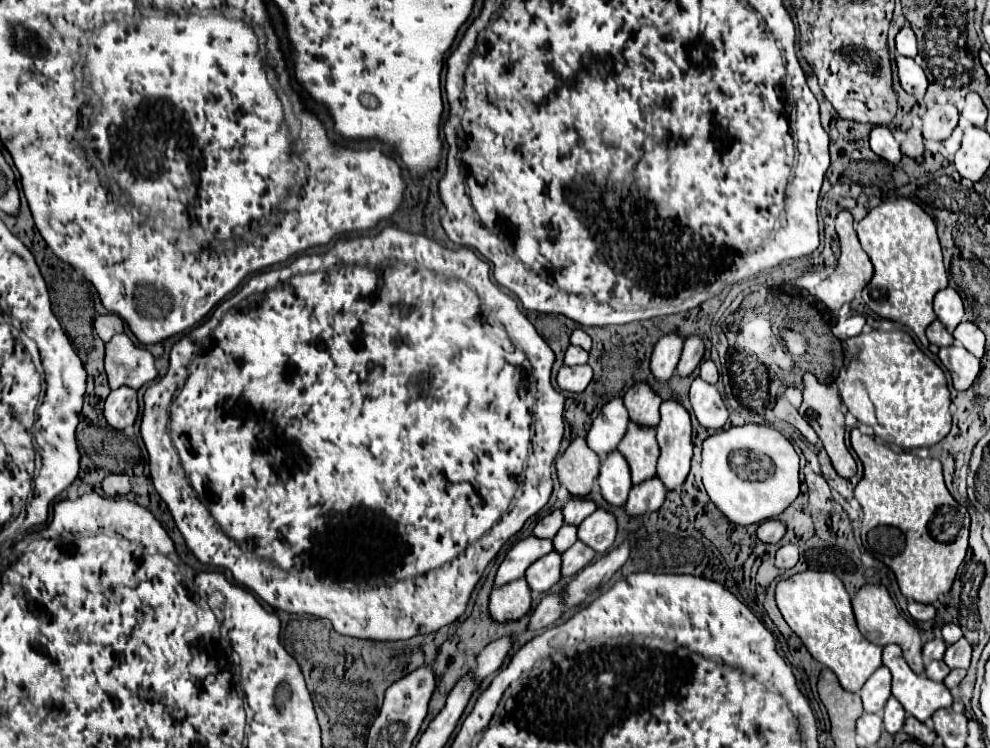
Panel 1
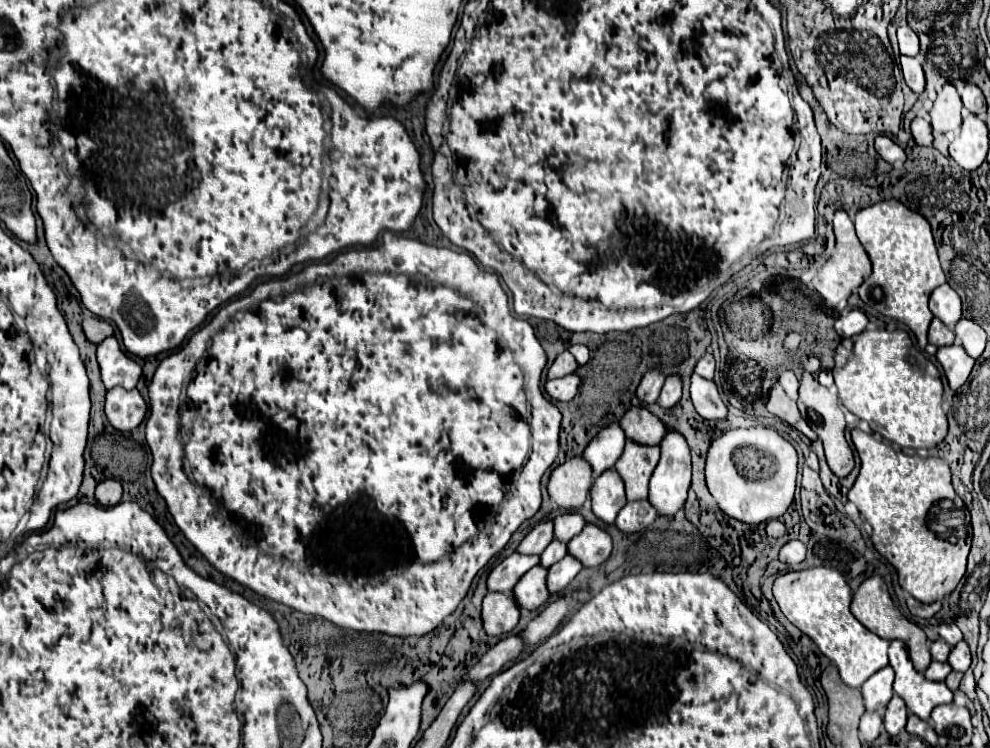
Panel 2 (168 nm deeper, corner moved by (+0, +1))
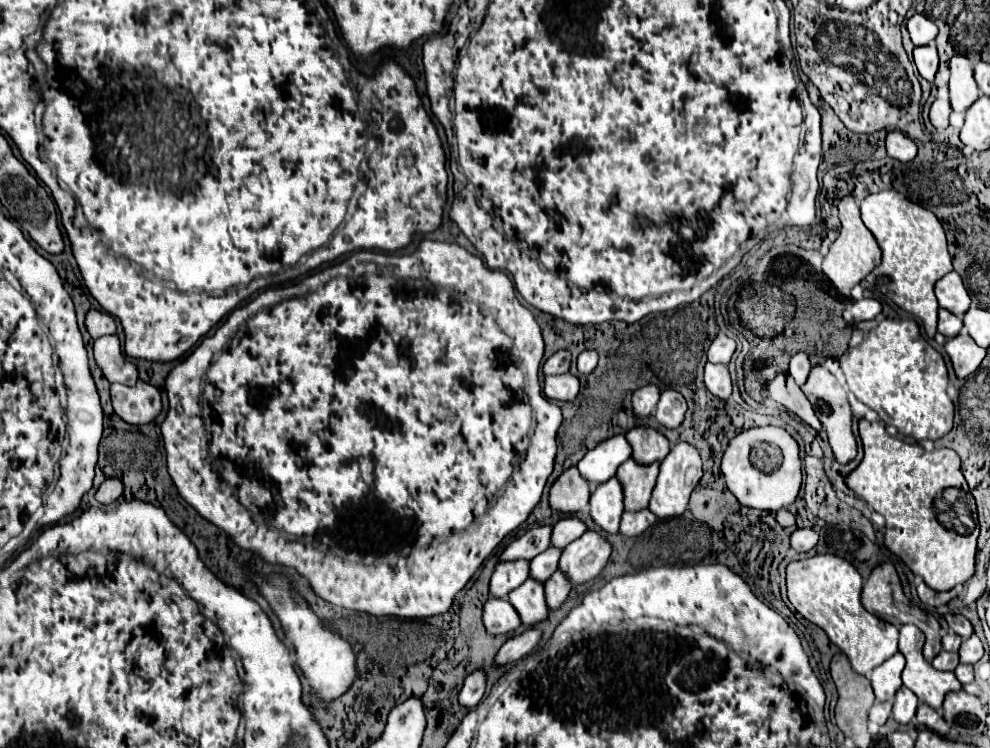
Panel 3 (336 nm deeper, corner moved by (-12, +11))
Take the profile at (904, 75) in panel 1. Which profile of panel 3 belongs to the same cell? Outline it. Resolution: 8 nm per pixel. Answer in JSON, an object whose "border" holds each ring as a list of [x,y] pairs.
{"border":[[[926,44],[926,46],[918,46],[914,48],[914,62],[916,68],[920,72],[920,76],[928,82],[934,82],[934,74],[938,70],[938,52],[936,52],[936,44]]]}

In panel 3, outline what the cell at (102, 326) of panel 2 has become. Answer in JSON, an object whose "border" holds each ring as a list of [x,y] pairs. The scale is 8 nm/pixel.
{"border":[[[90,310],[86,314],[86,328],[92,338],[100,338],[100,336],[116,332],[116,320],[108,312]]]}

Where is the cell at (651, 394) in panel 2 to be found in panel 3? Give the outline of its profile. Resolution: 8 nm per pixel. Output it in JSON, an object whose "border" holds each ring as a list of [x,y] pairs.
{"border":[[[646,384],[642,388],[638,388],[632,396],[632,408],[636,412],[636,416],[648,416],[660,398],[660,388],[656,384]]]}

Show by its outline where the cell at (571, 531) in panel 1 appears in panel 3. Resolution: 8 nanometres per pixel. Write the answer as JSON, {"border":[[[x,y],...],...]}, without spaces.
{"border":[[[548,548],[544,554],[536,556],[530,564],[530,576],[540,580],[540,582],[546,582],[552,572],[558,568],[558,562],[560,562],[560,556],[562,556],[562,550],[560,548]]]}

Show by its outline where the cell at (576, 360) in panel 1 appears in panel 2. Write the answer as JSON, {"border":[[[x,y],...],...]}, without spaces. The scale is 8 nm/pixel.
{"border":[[[562,352],[562,354],[554,360],[554,364],[548,368],[548,380],[552,380],[552,378],[562,378],[562,376],[566,376],[566,374],[572,374],[576,368],[578,368],[578,366],[576,366],[576,360],[574,360],[568,352]]]}

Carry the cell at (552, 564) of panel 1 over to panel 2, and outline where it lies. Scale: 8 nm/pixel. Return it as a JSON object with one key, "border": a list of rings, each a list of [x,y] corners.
{"border":[[[534,566],[512,588],[514,600],[516,600],[520,610],[534,612],[534,610],[538,610],[540,606],[544,606],[548,602],[550,594],[548,594],[548,590],[544,586],[544,574],[548,574],[548,570],[544,570],[542,566]]]}

